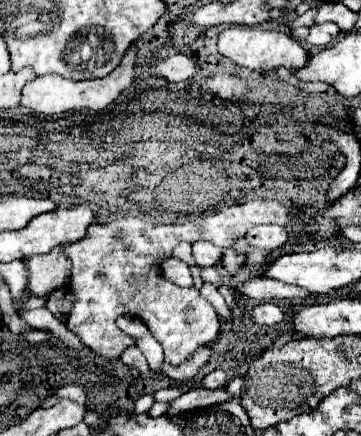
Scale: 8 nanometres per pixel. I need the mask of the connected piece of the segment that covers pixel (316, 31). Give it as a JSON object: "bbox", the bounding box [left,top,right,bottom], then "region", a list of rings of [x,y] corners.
{"bbox":[306,22,340,46],"region":[[[324,22],[324,24],[318,24],[318,26],[312,26],[310,28],[310,34],[306,38],[308,44],[314,44],[314,46],[328,46],[330,42],[334,42],[340,34],[340,28],[334,26],[332,22]]]}

